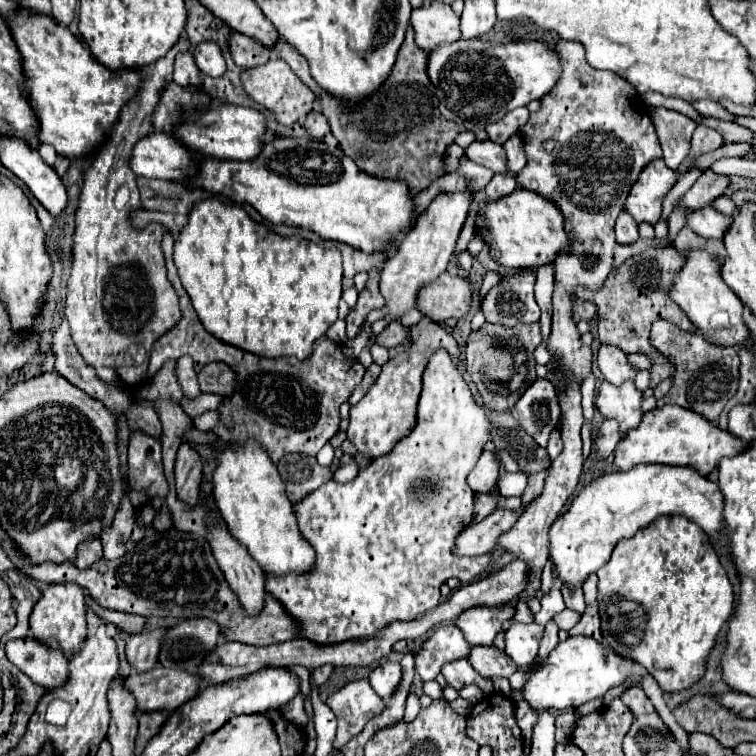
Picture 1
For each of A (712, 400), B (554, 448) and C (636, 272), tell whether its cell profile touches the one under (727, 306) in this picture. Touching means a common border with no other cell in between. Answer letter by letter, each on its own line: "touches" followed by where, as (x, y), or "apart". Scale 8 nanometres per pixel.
A: touches (714, 343)
B: apart
C: touches (675, 302)

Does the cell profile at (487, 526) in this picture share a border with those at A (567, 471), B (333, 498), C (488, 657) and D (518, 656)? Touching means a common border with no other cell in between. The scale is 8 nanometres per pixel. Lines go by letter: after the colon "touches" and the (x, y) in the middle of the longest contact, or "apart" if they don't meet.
A: touches (511, 526)
B: touches (466, 555)
C: apart
D: apart

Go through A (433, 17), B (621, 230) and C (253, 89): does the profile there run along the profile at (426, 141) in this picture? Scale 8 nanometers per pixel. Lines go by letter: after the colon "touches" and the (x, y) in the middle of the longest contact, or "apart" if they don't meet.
A: touches (415, 40)
B: apart
C: touches (296, 74)

